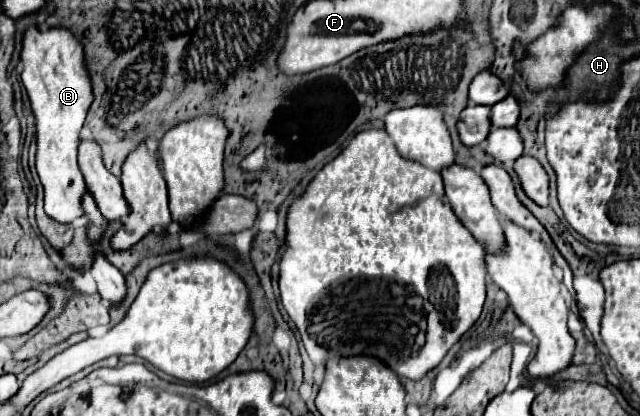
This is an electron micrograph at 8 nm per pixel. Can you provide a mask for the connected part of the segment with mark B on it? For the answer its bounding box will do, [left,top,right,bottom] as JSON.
[21,28,93,222]

